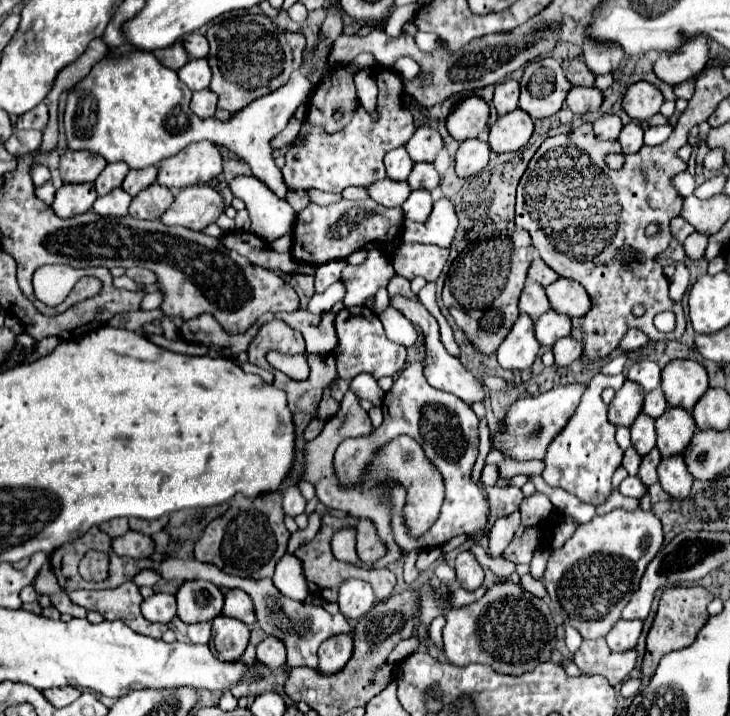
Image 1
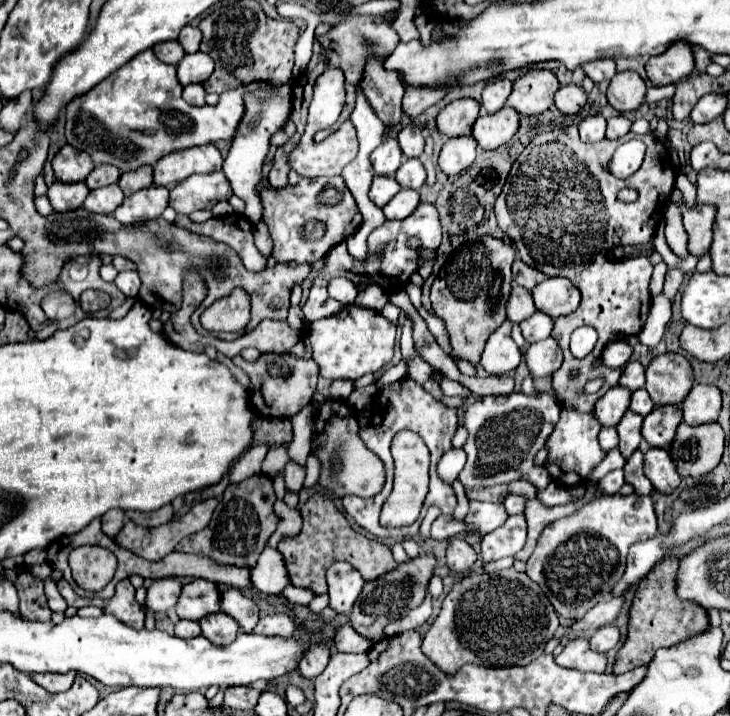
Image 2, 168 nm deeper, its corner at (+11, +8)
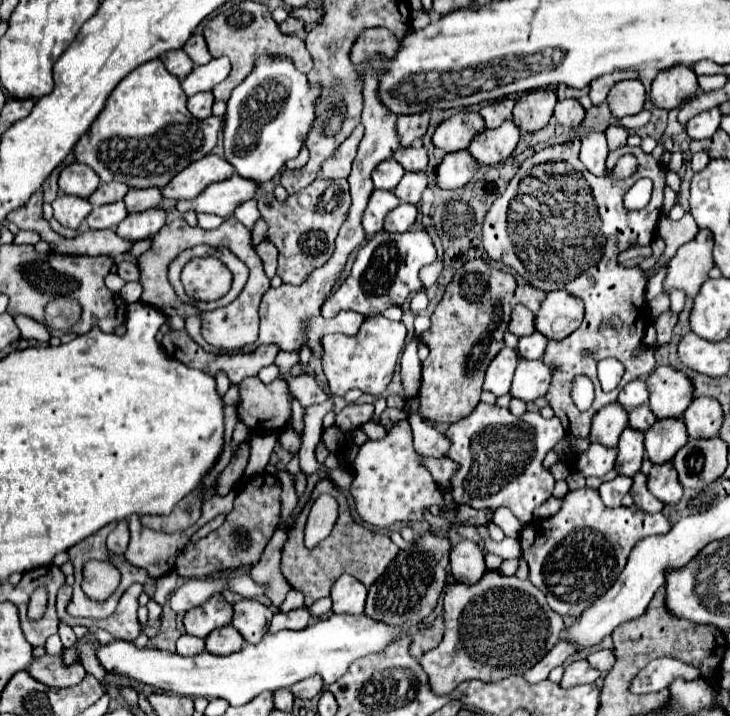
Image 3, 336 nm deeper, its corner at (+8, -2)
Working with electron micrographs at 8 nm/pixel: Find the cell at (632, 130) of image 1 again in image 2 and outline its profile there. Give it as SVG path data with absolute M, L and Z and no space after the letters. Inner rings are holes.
M624 116L608 118L608 130L606 130L606 138L616 140L616 138L620 138L620 136L628 134L628 132L630 132L630 126L632 126L632 122L630 122L628 118L624 118Z

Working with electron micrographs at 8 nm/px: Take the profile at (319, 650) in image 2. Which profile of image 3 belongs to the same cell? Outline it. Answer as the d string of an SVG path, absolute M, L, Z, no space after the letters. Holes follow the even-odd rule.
M307 678L307 680L297 682L295 686L291 686L293 696L299 698L299 700L311 700L311 698L315 698L321 690L323 690L323 682L319 682L319 678Z

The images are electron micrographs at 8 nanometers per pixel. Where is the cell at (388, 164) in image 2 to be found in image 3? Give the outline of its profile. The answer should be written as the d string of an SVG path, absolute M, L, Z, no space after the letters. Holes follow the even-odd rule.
M389 158L389 160L383 160L373 170L373 184L379 190L393 190L397 186L397 182L403 178L403 174L405 174L403 166L399 166L399 162Z

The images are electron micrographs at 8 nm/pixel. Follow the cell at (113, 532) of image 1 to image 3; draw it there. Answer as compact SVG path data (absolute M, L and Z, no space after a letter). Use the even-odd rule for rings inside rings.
M121 520L117 528L107 536L107 548L113 554L123 554L127 550L127 544L129 544L129 528L127 522Z

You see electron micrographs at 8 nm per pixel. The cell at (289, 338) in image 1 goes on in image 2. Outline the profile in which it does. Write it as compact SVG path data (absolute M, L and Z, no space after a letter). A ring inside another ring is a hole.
M263 354L256 362L248 362L241 355L232 358L236 366L244 368L250 374L250 400L252 400L252 408L254 412L258 412L258 416L262 418L294 418L304 406L308 406L312 402L312 396L316 392L316 380L318 380L318 364L314 360L306 360L306 358L296 358L290 354L276 354L276 363L286 363L292 368L292 374L288 378L272 378L266 372L266 364L268 358Z

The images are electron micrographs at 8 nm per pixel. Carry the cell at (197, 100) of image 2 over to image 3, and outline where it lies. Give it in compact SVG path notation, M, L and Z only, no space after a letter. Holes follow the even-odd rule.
M203 92L203 94L195 94L189 98L189 112L195 118L209 118L211 116L211 106L213 106L213 94L211 92Z

